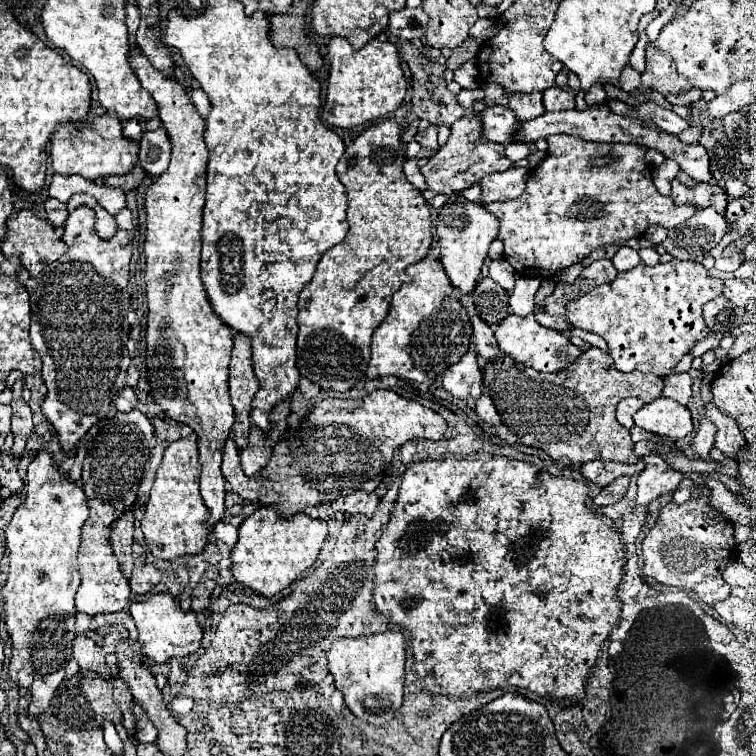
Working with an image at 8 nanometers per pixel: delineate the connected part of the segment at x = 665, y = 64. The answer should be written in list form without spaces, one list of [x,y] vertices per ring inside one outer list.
[[[647,44],[647,70],[641,74],[641,82],[641,88],[657,88],[663,96],[679,96],[691,90],[687,78],[679,78],[673,58],[669,54],[659,54],[651,44]]]

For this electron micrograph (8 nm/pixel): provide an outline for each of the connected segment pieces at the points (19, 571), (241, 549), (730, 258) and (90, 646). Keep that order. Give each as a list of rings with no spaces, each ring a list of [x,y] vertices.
[[[39,450],[35,460],[27,468],[27,496],[25,502],[15,510],[9,526],[5,528],[7,548],[9,548],[9,576],[3,588],[5,600],[5,622],[9,636],[13,640],[13,654],[9,664],[9,676],[13,682],[31,692],[29,714],[37,718],[51,702],[53,692],[65,678],[67,660],[71,660],[71,642],[75,638],[75,592],[79,588],[79,542],[81,526],[89,518],[89,508],[85,502],[83,488],[73,482],[67,474],[59,472],[47,450]]]
[[[263,506],[239,526],[239,540],[231,550],[231,572],[237,582],[271,598],[313,566],[325,538],[327,524],[323,520],[315,520],[307,514],[283,518],[273,506]]]
[[[729,246],[729,248],[723,252],[723,256],[717,258],[715,268],[719,268],[719,270],[727,270],[727,272],[733,272],[741,262],[743,262],[743,252],[737,252],[735,248]]]
[[[77,636],[75,644],[73,644],[73,656],[79,662],[79,666],[83,670],[93,670],[101,676],[109,674],[107,662],[105,662],[105,652],[101,646],[97,646],[93,640],[89,640],[87,636]]]

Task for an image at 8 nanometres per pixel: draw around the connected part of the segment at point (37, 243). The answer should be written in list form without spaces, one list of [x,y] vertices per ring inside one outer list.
[[[21,210],[15,212],[9,220],[7,220],[7,234],[3,240],[3,254],[9,256],[19,256],[21,264],[29,270],[31,276],[37,276],[41,270],[45,270],[51,262],[55,262],[57,258],[61,258],[67,252],[65,242],[55,234],[55,228],[37,218],[31,210]]]

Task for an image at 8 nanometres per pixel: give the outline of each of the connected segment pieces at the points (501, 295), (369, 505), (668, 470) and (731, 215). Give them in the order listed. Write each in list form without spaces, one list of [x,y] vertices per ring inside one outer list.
[[[479,280],[477,288],[471,292],[471,298],[479,318],[487,324],[499,324],[511,312],[507,292],[493,280]]]
[[[357,490],[349,496],[339,496],[337,500],[333,500],[333,510],[339,512],[347,512],[347,514],[365,514],[365,516],[373,516],[375,508],[379,504],[379,496],[375,492],[363,492]]]
[[[651,454],[643,460],[647,468],[637,478],[637,504],[649,504],[663,494],[673,492],[685,478],[683,472],[669,466],[659,454]]]
[[[731,198],[731,200],[729,200],[729,206],[727,206],[727,214],[725,214],[725,218],[727,218],[729,222],[735,222],[737,216],[741,216],[741,214],[743,214],[741,198]]]

